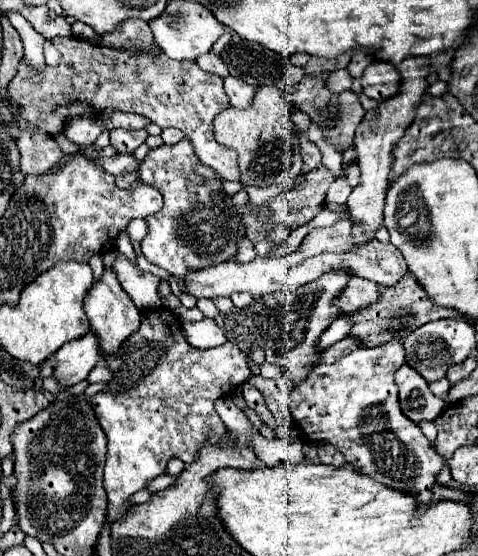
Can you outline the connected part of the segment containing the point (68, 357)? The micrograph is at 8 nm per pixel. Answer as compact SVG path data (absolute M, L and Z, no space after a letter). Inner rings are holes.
M92 332L88 336L82 336L82 340L72 340L70 344L64 344L54 356L56 366L52 376L58 380L60 392L84 380L88 372L102 360L98 340Z

